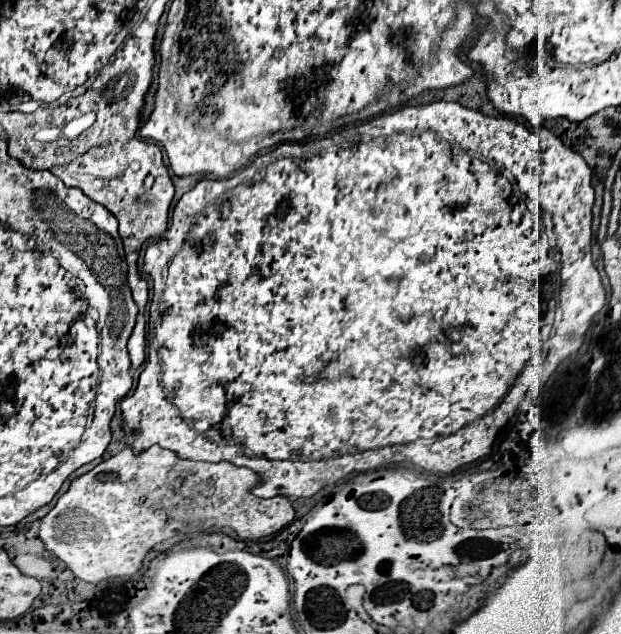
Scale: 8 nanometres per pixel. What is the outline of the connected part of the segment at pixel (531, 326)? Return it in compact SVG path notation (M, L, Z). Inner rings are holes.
M435 101L435 103L429 103L429 105L419 105L419 107L401 107L401 109L394 109L390 113L384 112L381 117L378 115L367 123L361 123L351 127L345 127L341 133L333 135L333 137L327 137L327 139L315 139L315 141L307 141L307 143L283 143L279 145L275 151L271 153L265 153L265 155L259 155L251 165L247 165L245 169L249 169L249 173L243 175L245 169L237 171L235 175L231 177L225 177L225 179L203 179L199 181L189 193L185 193L175 211L173 211L173 219L171 219L171 227L167 229L165 237L153 245L147 247L147 253L145 253L145 261L143 261L143 269L145 273L153 279L155 287L161 283L161 271L163 267L169 263L169 271L167 271L167 281L165 281L165 289L163 289L163 299L161 299L161 325L157 327L155 335L157 335L157 341L151 343L149 347L149 359L145 363L145 369L139 377L139 385L135 389L133 395L125 397L121 401L121 411L123 411L123 419L125 419L125 433L127 433L127 443L135 447L135 451L143 451L151 445L161 445L165 449L171 449L175 451L179 457L183 459L195 459L195 461L211 461L211 463L217 463L217 461L231 461L233 465L239 465L239 467L249 467L253 469L255 473L261 475L263 479L263 485L261 487L255 487L253 489L253 495L255 497L263 497L263 499L269 499L269 497L275 497L275 495L289 495L289 497L313 497L315 493L319 493L323 487L327 485L335 485L339 481L345 481L349 479L353 473L361 473L361 471L375 471L375 469L381 469L381 467L389 467L389 465L405 465L405 467L415 467L419 471L429 471L429 473L439 473L439 475L451 475L453 471L481 459L481 457L487 457L493 449L493 441L499 433L501 427L505 427L509 423L509 419L513 419L513 415L517 413L525 393L530 388L540 389L541 392L547 379L551 377L551 369L557 369L561 361L565 361L569 355L577 353L583 345L583 339L585 339L585 333L587 329L591 327L591 321L593 321L593 315L601 311L603 303L605 303L605 289L603 289L603 283L601 283L601 275L593 263L593 257L591 257L591 241L593 241L593 231L591 231L591 221L593 221L593 203L595 203L595 189L593 189L593 183L591 183L591 169L587 167L585 159L571 151L569 147L563 145L563 141L553 135L549 129L540 129L540 134L529 125L517 123L517 117L511 117L503 113L503 117L489 117L489 115L481 115L479 111L473 111L473 109L464 107L456 102L447 101ZM523 201L523 209L517 209L515 205ZM161 371L163 371L163 385L165 389L171 393L173 399L169 399L169 393L163 389L161 385ZM230 445L237 445L241 447L247 455L257 455L257 457L247 457L241 453L241 449L235 449ZM271 459L321 459L321 461L271 461Z

